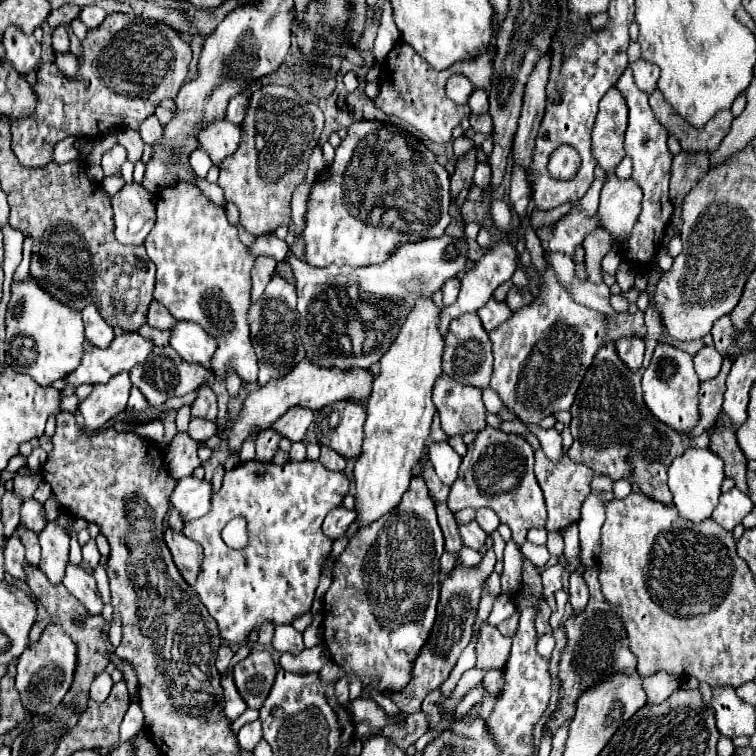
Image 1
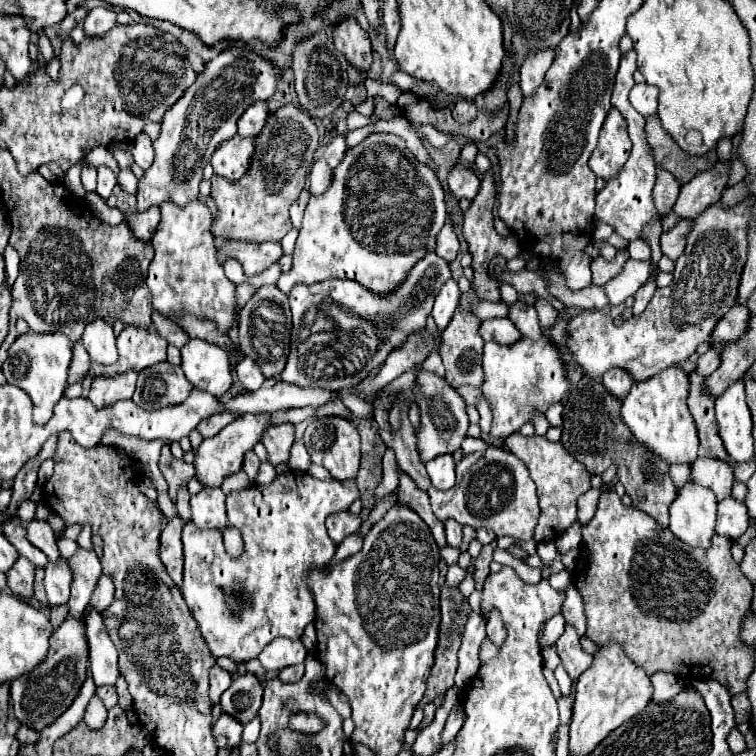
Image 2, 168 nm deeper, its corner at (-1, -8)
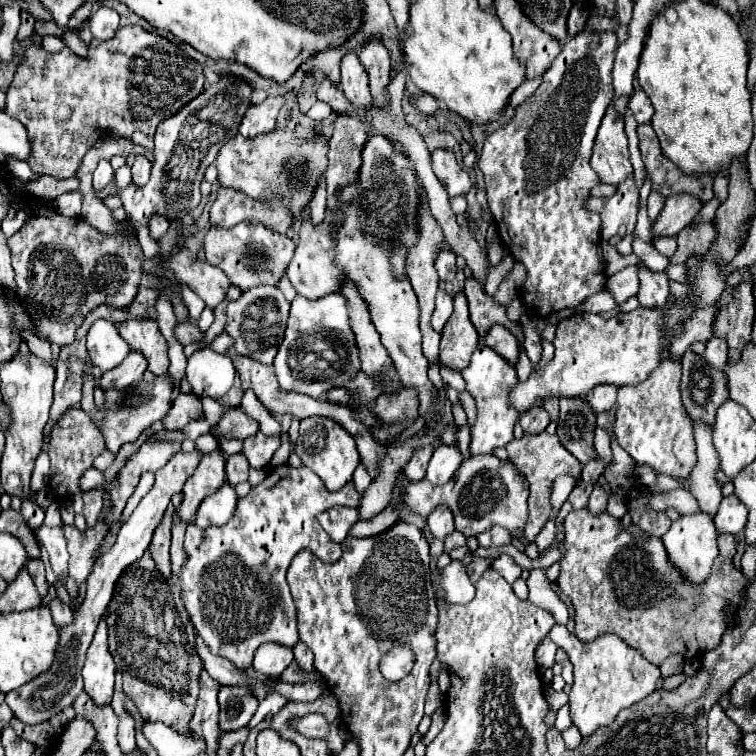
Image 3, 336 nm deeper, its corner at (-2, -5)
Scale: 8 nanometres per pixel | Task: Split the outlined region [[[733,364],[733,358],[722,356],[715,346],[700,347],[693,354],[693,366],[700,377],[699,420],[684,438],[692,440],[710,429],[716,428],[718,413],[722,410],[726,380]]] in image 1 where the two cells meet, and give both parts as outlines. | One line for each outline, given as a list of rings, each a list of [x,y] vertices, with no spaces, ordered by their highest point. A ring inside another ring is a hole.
[[[704,345],[697,352],[694,352],[693,366],[696,369],[697,377],[700,377],[700,381],[705,382],[715,378],[721,370],[724,358],[714,345]]]
[[[725,356],[719,374],[712,380],[701,382],[699,388],[699,420],[684,438],[692,440],[710,429],[716,428],[718,413],[722,410],[726,380],[733,364],[733,358]]]

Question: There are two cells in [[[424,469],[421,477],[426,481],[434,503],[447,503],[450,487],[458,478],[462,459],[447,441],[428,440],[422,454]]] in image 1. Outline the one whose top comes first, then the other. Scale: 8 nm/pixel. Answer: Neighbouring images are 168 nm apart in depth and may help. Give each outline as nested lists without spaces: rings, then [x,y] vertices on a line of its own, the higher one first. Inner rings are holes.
[[[428,440],[425,445],[428,462],[433,466],[433,470],[440,478],[440,481],[448,487],[456,482],[462,459],[454,448],[447,441],[433,442]]]
[[[427,451],[423,452],[421,459],[422,462],[426,463],[421,472],[421,477],[426,481],[432,500],[434,503],[447,503],[450,487],[444,485],[438,478],[438,475],[433,470],[433,466],[428,462]]]

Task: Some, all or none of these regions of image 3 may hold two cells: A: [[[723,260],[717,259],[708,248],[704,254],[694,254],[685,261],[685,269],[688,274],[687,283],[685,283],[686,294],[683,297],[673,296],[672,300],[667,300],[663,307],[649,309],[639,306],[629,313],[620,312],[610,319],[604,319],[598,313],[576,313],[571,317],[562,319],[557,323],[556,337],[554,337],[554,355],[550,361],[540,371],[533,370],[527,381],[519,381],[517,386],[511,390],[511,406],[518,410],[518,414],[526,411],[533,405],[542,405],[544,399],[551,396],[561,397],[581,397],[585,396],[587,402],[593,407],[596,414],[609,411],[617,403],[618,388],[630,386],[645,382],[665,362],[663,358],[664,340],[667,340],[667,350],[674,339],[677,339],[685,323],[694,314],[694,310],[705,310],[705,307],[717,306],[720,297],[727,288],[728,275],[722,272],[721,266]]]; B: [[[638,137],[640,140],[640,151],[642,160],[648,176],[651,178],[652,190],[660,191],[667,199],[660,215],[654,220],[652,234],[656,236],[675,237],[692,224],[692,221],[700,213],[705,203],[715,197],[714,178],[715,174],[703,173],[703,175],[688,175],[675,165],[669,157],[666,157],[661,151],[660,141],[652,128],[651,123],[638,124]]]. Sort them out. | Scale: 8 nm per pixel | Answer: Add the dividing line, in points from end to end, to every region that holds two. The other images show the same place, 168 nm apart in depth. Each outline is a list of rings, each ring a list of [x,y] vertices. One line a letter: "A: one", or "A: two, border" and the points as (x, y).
A: two, border (618, 387), (615, 384), (600, 383), (584, 395)
B: two, border (668, 198), (671, 194), (690, 192), (695, 194), (704, 204)

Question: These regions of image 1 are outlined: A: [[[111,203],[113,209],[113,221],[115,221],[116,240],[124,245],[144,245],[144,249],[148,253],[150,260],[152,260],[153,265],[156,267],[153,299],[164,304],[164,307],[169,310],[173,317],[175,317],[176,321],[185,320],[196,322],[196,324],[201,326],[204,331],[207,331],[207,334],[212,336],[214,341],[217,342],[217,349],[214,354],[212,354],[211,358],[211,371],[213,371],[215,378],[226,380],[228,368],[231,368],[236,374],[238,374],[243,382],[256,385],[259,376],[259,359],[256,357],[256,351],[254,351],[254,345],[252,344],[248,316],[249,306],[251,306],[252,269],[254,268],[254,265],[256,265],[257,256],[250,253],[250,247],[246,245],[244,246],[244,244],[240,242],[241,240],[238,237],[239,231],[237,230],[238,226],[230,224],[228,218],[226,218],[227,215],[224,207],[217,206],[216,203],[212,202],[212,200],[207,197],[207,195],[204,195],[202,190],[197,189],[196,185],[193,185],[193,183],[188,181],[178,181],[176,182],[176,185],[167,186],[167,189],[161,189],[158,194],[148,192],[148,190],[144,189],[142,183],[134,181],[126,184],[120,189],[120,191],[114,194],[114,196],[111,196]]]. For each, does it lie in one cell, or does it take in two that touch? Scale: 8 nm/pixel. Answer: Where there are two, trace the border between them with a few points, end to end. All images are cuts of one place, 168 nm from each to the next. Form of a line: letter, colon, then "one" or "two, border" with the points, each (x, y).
A: two, border (156, 194), (155, 222), (145, 236), (144, 244)

